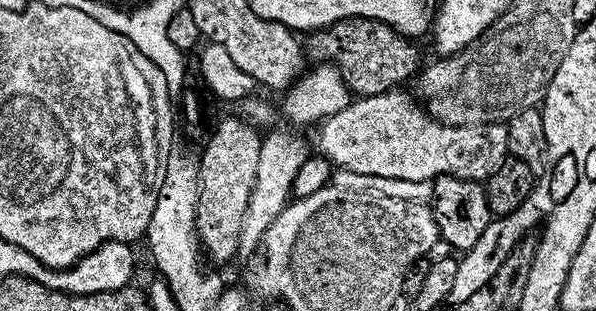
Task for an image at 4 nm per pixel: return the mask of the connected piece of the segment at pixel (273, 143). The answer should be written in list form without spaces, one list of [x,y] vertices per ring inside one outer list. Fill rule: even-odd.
[[[269,134],[261,140],[259,148],[259,164],[255,171],[255,186],[251,188],[251,200],[243,213],[240,253],[249,256],[253,253],[264,234],[275,218],[289,205],[295,184],[295,176],[299,168],[303,168],[305,159],[310,157],[311,150],[305,147],[305,142],[297,134]]]

